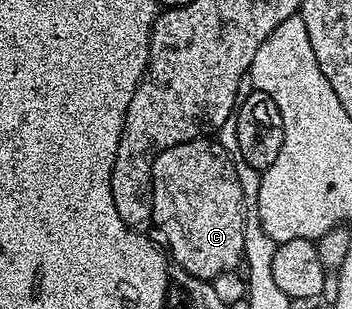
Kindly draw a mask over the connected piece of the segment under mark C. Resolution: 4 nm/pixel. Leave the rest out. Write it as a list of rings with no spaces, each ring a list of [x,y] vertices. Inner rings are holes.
[[[209,138],[163,150],[153,163],[153,224],[161,227],[176,267],[201,280],[216,281],[242,263],[247,213],[234,157]]]

